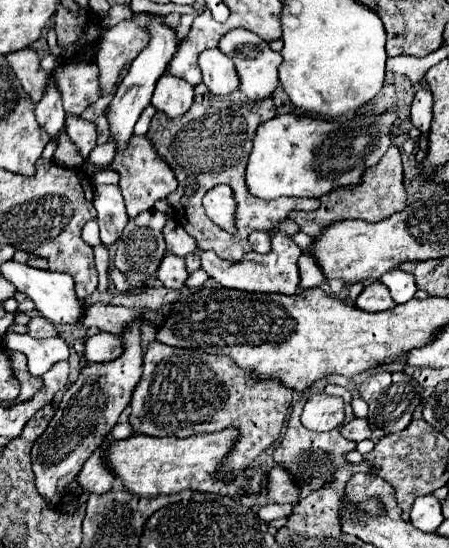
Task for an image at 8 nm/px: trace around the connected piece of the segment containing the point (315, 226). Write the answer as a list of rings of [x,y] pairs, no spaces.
[[[393,144],[387,150],[387,154],[381,158],[381,162],[377,166],[373,166],[371,170],[367,170],[365,180],[363,180],[361,186],[333,190],[331,194],[327,194],[327,196],[321,198],[321,206],[315,212],[291,212],[289,218],[295,220],[301,226],[301,232],[317,238],[317,236],[321,236],[321,232],[325,230],[325,226],[329,226],[333,222],[351,220],[351,218],[365,220],[365,222],[381,222],[381,220],[389,218],[391,214],[403,210],[405,208],[405,198],[407,198],[407,192],[403,188],[401,152]]]

